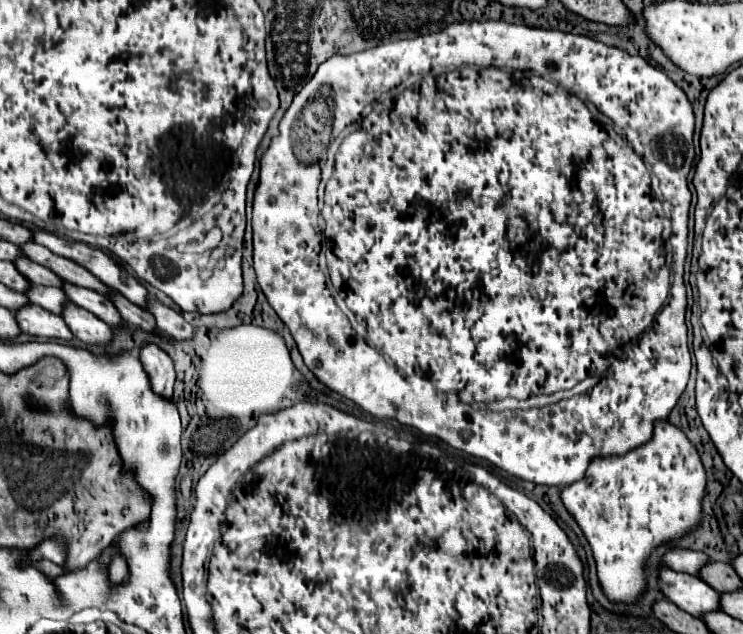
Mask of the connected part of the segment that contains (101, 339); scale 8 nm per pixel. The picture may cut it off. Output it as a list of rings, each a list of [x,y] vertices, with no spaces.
[[[66,301],[66,309],[62,309],[62,319],[66,321],[68,329],[84,343],[108,343],[112,337],[110,325],[106,325],[102,319],[94,317],[90,311],[74,305],[72,301]]]

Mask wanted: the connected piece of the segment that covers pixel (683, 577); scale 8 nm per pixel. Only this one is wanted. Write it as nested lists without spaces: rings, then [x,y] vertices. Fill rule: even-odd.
[[[670,567],[658,569],[658,587],[662,595],[678,605],[682,611],[700,617],[708,611],[718,611],[718,593],[698,577],[672,571]]]

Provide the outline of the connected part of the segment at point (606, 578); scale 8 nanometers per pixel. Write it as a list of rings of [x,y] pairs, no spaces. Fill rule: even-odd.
[[[662,421],[654,429],[654,437],[646,445],[640,445],[638,449],[632,449],[622,457],[594,459],[586,471],[586,477],[568,485],[562,491],[562,501],[566,509],[574,515],[592,547],[600,585],[612,601],[630,603],[638,599],[638,595],[646,589],[644,563],[648,553],[664,541],[682,537],[698,523],[704,487],[706,473],[696,453],[696,447],[678,427]]]

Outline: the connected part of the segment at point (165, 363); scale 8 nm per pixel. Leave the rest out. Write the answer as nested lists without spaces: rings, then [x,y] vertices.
[[[144,343],[140,347],[140,361],[150,377],[152,389],[164,397],[170,397],[176,377],[170,355],[166,355],[166,351],[154,343]]]

